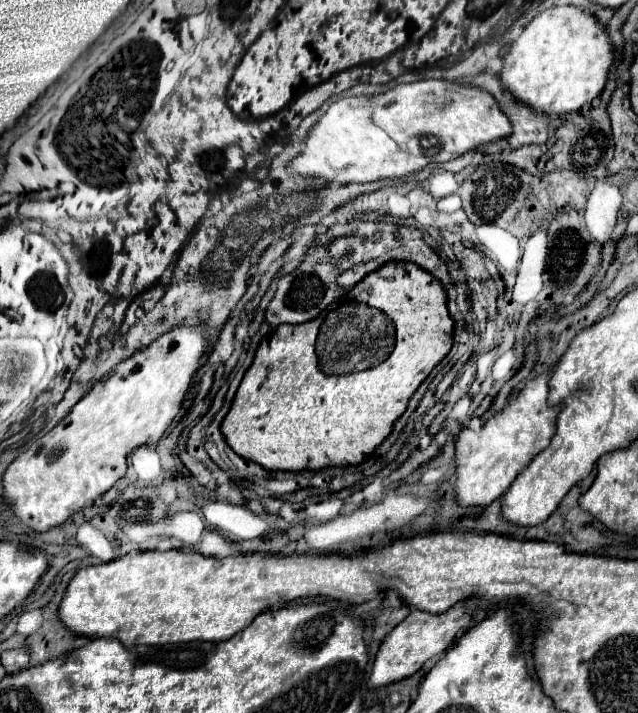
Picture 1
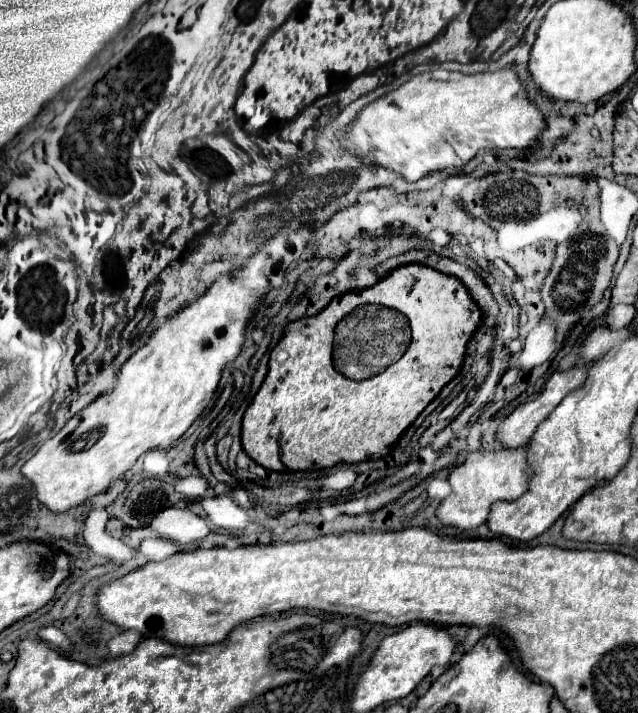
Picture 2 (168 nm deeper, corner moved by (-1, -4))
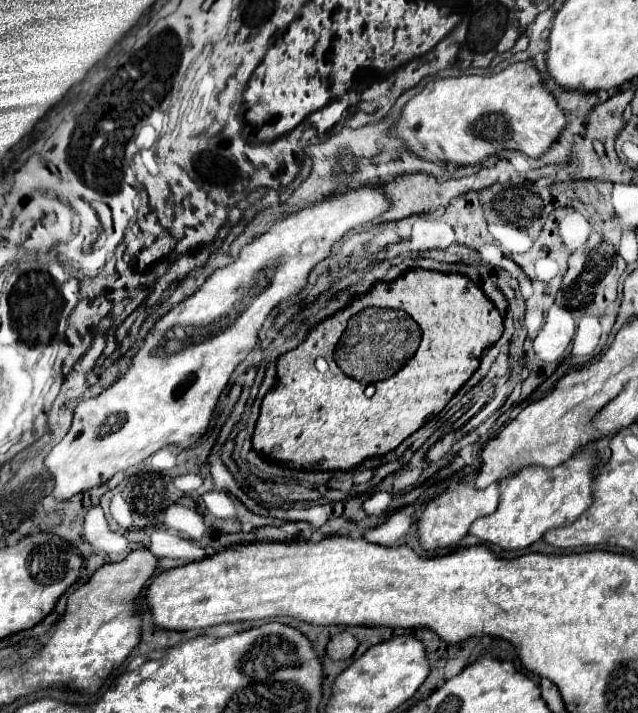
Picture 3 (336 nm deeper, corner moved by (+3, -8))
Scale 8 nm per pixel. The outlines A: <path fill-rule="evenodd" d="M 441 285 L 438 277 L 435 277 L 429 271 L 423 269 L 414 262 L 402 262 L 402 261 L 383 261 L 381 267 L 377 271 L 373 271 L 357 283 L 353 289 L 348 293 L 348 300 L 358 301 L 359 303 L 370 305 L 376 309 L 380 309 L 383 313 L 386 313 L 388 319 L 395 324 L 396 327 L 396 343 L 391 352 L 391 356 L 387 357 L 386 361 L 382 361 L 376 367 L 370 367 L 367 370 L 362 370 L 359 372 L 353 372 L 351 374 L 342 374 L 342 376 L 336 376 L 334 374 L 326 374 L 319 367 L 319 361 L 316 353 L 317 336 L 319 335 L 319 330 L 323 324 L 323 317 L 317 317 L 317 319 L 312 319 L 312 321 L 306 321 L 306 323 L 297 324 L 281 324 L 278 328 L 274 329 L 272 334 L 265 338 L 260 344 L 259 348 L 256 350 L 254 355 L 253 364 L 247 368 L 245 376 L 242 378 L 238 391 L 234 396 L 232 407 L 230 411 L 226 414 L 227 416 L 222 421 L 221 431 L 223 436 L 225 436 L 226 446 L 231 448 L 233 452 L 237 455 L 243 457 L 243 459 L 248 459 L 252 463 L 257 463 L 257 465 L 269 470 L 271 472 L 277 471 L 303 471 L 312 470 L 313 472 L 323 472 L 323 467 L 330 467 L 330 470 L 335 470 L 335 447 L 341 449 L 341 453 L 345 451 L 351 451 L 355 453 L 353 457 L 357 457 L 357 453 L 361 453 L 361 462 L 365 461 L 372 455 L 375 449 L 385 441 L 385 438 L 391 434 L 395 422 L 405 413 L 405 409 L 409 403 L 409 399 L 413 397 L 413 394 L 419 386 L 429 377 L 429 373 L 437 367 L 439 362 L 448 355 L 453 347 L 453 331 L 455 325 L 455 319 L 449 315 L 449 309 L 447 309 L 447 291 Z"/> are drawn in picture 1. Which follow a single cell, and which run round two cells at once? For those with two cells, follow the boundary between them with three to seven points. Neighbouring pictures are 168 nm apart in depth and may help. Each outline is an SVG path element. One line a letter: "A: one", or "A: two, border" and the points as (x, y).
A: one

